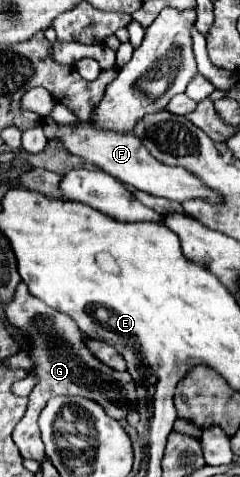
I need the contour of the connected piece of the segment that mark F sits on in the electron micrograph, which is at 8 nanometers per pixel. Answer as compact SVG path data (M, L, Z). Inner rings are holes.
M79 124L75 128L71 126L59 126L57 140L65 144L65 148L71 154L83 156L85 160L91 160L99 170L105 170L107 174L115 176L123 184L129 184L133 188L139 188L151 196L161 196L175 202L185 200L205 200L213 206L223 204L223 196L215 190L211 190L207 184L197 180L193 172L189 172L183 166L167 166L159 162L155 156L149 154L149 150L143 146L143 142L135 134L121 134L121 132L109 132L109 130L97 130L91 124Z

